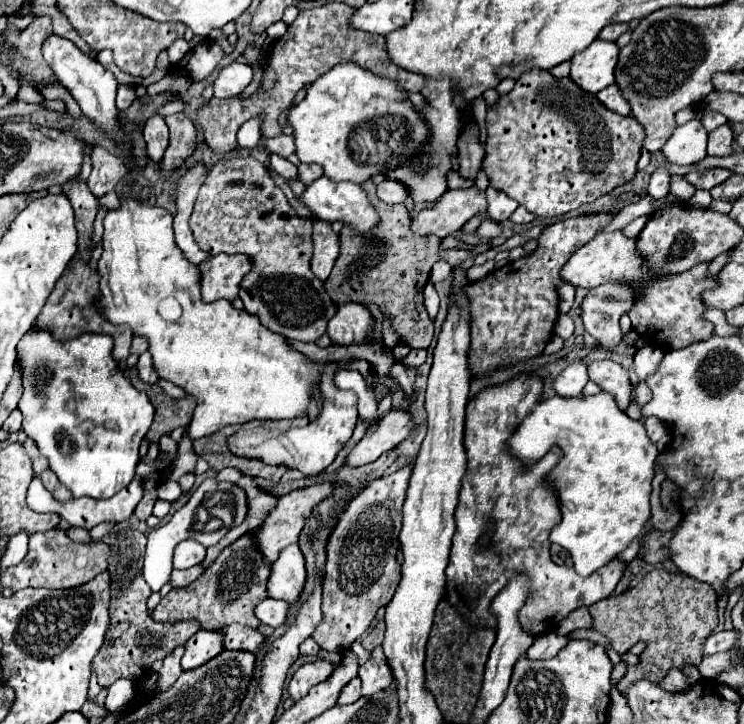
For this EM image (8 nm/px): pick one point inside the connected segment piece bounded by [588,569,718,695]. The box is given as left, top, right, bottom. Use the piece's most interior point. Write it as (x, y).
(673, 614)

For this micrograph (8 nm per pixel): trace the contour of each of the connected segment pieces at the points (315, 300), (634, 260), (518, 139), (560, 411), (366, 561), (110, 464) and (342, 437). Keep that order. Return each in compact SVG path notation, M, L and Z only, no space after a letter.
M230 157L212 165L198 193L194 213L190 217L190 229L198 247L208 251L210 255L246 253L254 257L254 269L244 277L240 285L240 299L244 301L244 309L248 313L260 317L262 325L296 341L316 341L326 333L328 321L336 315L336 303L326 293L324 281L320 281L310 269L314 251L312 221L300 219L282 189L272 183L268 169L260 161L256 161L254 157Z
M602 231L586 247L578 249L570 263L562 269L562 279L576 287L598 287L602 283L628 283L636 289L636 301L630 309L630 319L634 331L648 341L658 345L664 351L682 349L696 341L706 341L714 335L714 325L704 319L708 305L702 301L702 293L718 285L718 275L710 275L712 261L694 265L684 273L654 275L648 267L648 261L638 253L636 239L626 237L622 231Z
M544 69L522 73L514 89L488 109L486 131L484 173L490 185L504 191L536 217L564 215L630 181L636 175L636 163L644 143L644 125L632 115L624 117L606 109L594 93L582 91L570 77L558 79Z
M602 391L592 397L550 397L540 401L526 421L522 421L520 429L516 429L508 445L514 455L526 461L540 459L552 445L562 447L564 457L550 473L550 481L554 481L560 497L562 521L552 529L550 541L558 543L570 553L578 575L586 577L594 573L624 551L636 537L640 537L646 521L650 519L650 493L658 449L656 443L652 443L646 435L644 425L620 411L610 393Z
M404 465L400 471L368 483L352 497L330 533L322 581L324 619L312 633L324 651L348 649L370 627L376 611L390 601L390 593L398 585L398 533L410 473L412 467Z
M32 329L18 343L18 361L22 363L24 395L18 409L24 415L22 429L32 437L44 457L50 461L50 469L60 483L78 497L108 499L124 489L136 475L138 447L152 423L154 405L146 393L140 393L118 369L112 357L112 339L108 335L86 333L72 341L60 343L50 337L50 331Z
M328 365L320 383L322 411L316 421L308 423L304 429L290 429L290 431L274 431L274 429L262 429L262 427L242 429L228 439L230 451L242 457L258 457L258 459L264 459L266 463L284 463L288 467L300 469L304 475L316 475L324 471L334 461L338 451L348 443L358 421L356 395L350 391L336 389L332 375L334 375L334 367Z

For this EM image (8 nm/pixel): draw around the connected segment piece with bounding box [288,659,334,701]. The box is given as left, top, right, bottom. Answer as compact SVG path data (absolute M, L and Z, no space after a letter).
M318 659L314 663L304 663L302 667L298 667L298 671L292 675L290 683L288 683L288 695L292 701L302 699L304 695L308 695L310 687L318 685L320 681L324 681L330 673L332 673L332 663Z

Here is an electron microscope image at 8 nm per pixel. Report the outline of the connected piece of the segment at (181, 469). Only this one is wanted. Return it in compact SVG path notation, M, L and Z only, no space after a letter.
M184 427L184 435L182 435L182 441L178 443L178 453L176 453L176 461L172 465L170 479L178 481L180 475L194 471L194 463L196 463L196 451L192 447L192 439L188 437L188 427Z

